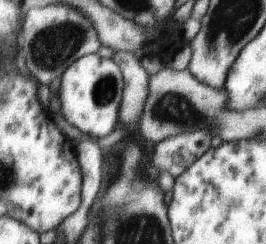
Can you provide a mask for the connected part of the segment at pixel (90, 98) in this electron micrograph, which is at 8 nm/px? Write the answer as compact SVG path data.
M96 53L81 56L60 74L59 82L60 114L83 136L92 139L102 138L116 128L125 83L124 75L118 70L115 61L101 58Z

